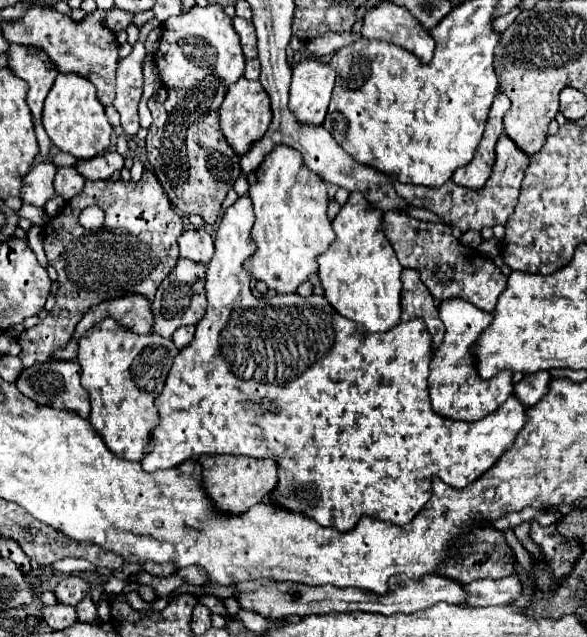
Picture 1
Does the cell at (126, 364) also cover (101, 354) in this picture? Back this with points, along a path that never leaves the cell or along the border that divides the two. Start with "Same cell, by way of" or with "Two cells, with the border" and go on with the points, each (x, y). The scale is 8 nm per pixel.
Same cell, by way of (108, 371)

